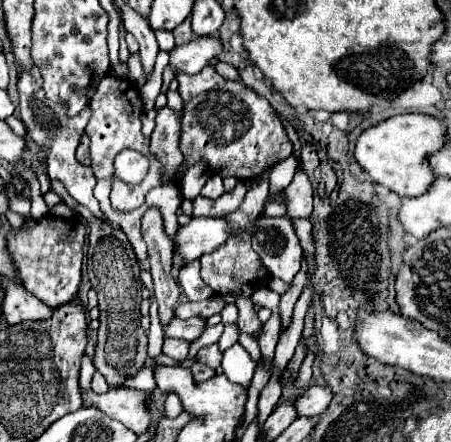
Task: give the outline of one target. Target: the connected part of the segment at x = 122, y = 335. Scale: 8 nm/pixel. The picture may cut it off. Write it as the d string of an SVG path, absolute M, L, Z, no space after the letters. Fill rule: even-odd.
M53 180L51 190L89 223L87 275L89 275L91 287L97 291L97 297L99 297L99 305L97 305L99 307L99 335L97 335L93 365L107 379L109 387L121 387L121 383L127 379L123 371L127 367L143 369L145 359L147 359L147 333L141 327L141 309L139 309L141 289L143 289L143 283L139 277L141 275L139 261L123 229L107 225L101 219L97 219L87 207L76 202L67 193L60 181Z

